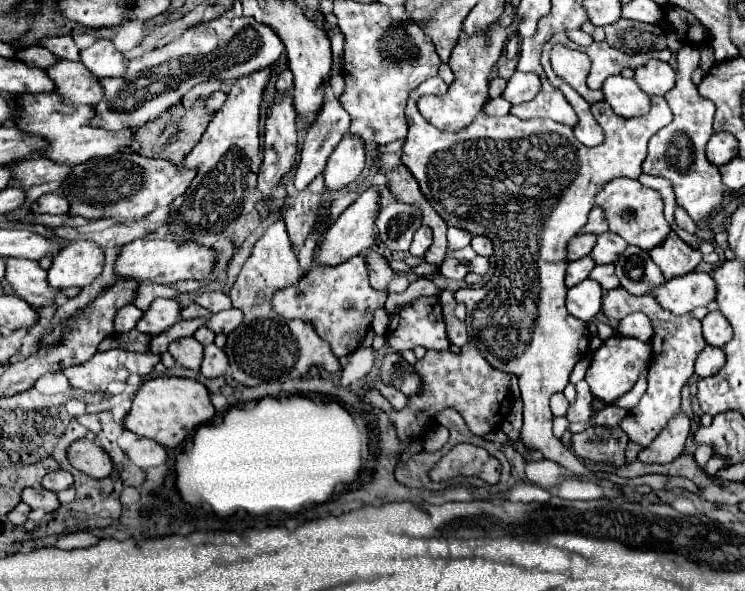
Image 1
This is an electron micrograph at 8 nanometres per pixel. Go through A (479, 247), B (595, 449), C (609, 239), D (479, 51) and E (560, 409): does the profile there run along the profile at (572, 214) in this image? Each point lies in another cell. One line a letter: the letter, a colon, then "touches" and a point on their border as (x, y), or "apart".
A: touches (489, 239)
B: touches (575, 454)
C: apart
D: touches (435, 125)
E: touches (550, 404)

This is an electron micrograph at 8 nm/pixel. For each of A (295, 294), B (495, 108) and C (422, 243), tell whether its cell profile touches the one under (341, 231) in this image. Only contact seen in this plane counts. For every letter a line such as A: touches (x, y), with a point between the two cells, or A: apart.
A: touches (338, 263)
B: apart
C: apart

